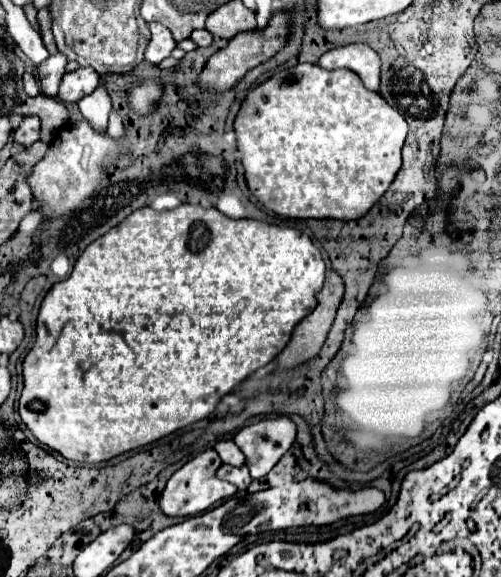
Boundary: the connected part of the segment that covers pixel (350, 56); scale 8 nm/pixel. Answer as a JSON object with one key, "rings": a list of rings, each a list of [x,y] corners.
{"rings":[[[353,43],[353,45],[331,49],[319,59],[319,65],[323,69],[343,69],[343,67],[351,69],[361,77],[363,85],[369,91],[379,91],[381,59],[369,45]]]}

